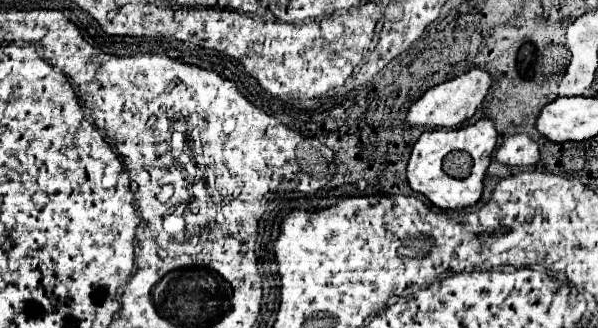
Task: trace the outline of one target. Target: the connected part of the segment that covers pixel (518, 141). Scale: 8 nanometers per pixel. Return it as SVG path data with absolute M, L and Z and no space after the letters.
M527 133L509 135L495 153L499 163L511 167L527 167L539 161L539 145Z

